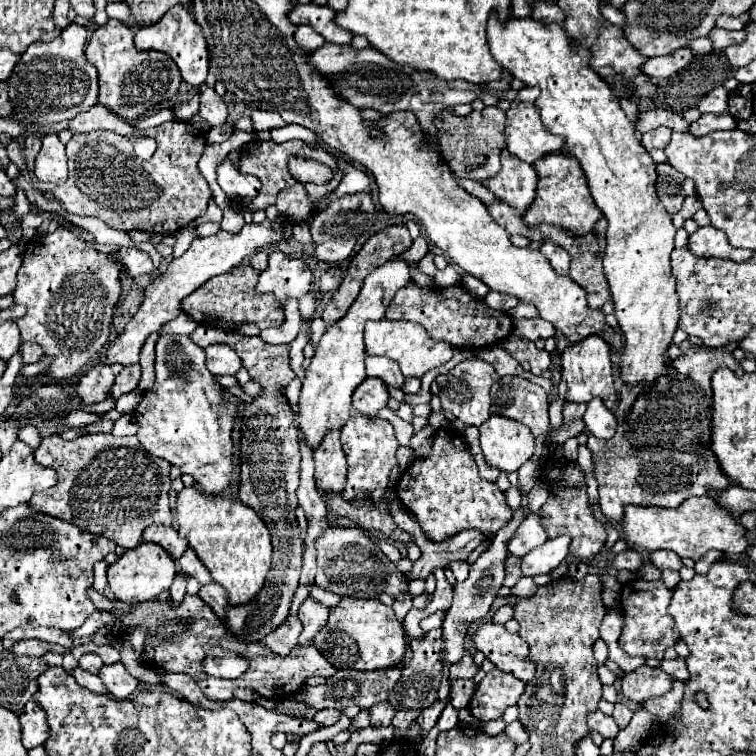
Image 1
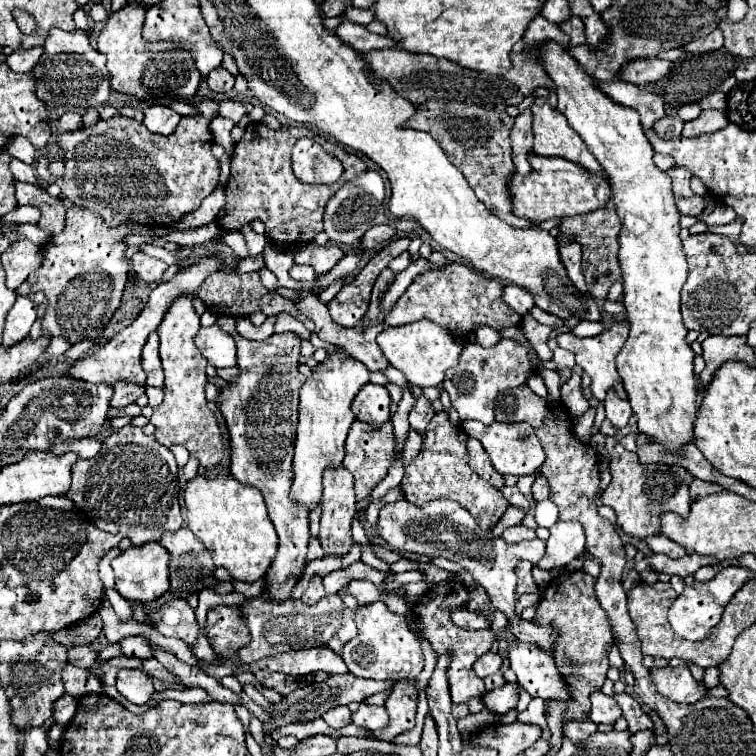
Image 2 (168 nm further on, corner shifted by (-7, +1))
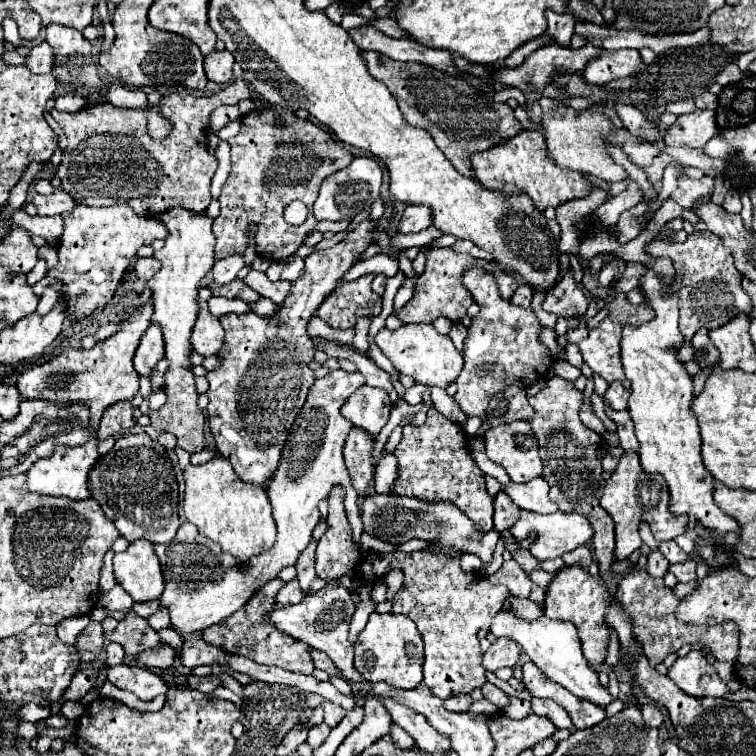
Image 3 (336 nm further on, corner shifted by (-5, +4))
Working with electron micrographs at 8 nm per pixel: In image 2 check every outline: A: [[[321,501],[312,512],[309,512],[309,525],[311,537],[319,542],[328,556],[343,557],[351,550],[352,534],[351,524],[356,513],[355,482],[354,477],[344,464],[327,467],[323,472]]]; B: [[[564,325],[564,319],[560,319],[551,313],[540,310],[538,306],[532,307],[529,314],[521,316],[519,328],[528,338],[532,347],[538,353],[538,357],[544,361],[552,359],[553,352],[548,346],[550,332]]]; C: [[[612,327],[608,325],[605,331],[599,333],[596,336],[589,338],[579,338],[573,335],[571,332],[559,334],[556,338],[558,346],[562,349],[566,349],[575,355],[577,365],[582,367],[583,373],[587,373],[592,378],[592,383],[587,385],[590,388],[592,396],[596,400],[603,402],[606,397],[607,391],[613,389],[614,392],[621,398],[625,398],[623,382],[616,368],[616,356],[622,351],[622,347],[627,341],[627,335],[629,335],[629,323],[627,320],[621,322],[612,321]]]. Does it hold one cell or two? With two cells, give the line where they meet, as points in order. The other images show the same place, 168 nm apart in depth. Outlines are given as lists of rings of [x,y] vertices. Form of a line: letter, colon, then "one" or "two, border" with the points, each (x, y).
A: two, border (319, 504), (321, 513), (318, 536)
B: two, border (529, 313), (533, 318), (553, 329)
C: one

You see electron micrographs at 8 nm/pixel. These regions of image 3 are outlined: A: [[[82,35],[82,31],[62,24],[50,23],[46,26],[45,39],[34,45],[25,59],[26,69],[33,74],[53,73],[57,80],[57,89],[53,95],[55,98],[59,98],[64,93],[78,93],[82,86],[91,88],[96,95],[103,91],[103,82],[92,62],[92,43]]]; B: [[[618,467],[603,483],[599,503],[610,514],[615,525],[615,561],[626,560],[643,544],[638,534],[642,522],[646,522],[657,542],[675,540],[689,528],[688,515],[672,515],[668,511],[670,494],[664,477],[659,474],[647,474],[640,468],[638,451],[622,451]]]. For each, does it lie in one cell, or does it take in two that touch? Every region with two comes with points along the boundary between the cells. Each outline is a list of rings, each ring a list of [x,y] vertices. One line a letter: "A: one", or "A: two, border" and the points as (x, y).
A: two, border (44, 39), (53, 51), (53, 72)
B: one

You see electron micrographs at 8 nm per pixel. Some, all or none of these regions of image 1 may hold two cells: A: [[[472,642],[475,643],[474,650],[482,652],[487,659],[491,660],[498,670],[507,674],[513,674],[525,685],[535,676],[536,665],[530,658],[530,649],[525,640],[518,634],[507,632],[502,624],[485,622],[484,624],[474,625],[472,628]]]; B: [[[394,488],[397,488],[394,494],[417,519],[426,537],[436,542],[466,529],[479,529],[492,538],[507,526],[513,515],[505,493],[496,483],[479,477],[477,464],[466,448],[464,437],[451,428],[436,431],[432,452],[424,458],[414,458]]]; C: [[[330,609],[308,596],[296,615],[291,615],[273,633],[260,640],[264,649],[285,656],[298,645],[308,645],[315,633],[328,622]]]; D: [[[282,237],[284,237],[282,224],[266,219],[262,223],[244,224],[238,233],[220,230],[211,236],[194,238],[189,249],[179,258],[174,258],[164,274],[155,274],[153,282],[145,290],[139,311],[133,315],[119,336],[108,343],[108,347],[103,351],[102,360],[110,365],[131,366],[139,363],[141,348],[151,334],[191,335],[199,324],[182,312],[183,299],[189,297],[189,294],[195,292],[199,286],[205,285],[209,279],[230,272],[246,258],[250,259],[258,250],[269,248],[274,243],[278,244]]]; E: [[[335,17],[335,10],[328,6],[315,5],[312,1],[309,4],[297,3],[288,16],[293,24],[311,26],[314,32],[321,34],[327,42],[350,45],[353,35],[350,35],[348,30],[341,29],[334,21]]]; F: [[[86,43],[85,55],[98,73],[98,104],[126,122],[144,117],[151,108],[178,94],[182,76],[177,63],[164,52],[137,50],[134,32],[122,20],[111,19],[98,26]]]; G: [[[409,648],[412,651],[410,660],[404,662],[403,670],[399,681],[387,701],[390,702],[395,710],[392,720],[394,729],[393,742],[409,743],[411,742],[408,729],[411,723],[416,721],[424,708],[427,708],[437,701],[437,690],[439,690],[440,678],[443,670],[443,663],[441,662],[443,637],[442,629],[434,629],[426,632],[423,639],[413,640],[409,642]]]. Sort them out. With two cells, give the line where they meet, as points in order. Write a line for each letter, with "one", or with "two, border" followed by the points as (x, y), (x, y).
A: one
B: one
C: two, border (297, 614), (301, 623), (300, 644)
D: two, border (181, 310), (173, 319), (167, 321), (158, 332)
E: one
F: one
G: one

